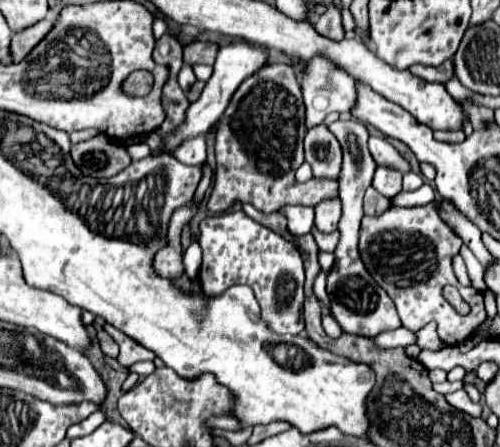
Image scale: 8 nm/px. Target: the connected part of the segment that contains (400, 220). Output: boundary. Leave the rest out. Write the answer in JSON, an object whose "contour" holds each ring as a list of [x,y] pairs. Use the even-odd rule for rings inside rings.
{"contour":[[[430,202],[426,206],[414,206],[414,208],[398,208],[390,206],[386,212],[378,216],[364,216],[362,228],[360,228],[360,258],[372,278],[390,294],[392,302],[398,308],[398,316],[402,320],[402,326],[418,332],[428,322],[436,322],[436,330],[442,342],[448,346],[458,346],[466,338],[472,336],[474,328],[484,320],[484,298],[482,292],[476,288],[464,288],[458,284],[454,270],[452,270],[452,258],[458,254],[462,246],[462,240],[438,220],[436,202]],[[446,284],[452,284],[458,288],[460,296],[470,304],[470,314],[460,316],[452,304],[442,296],[442,288]]]}

